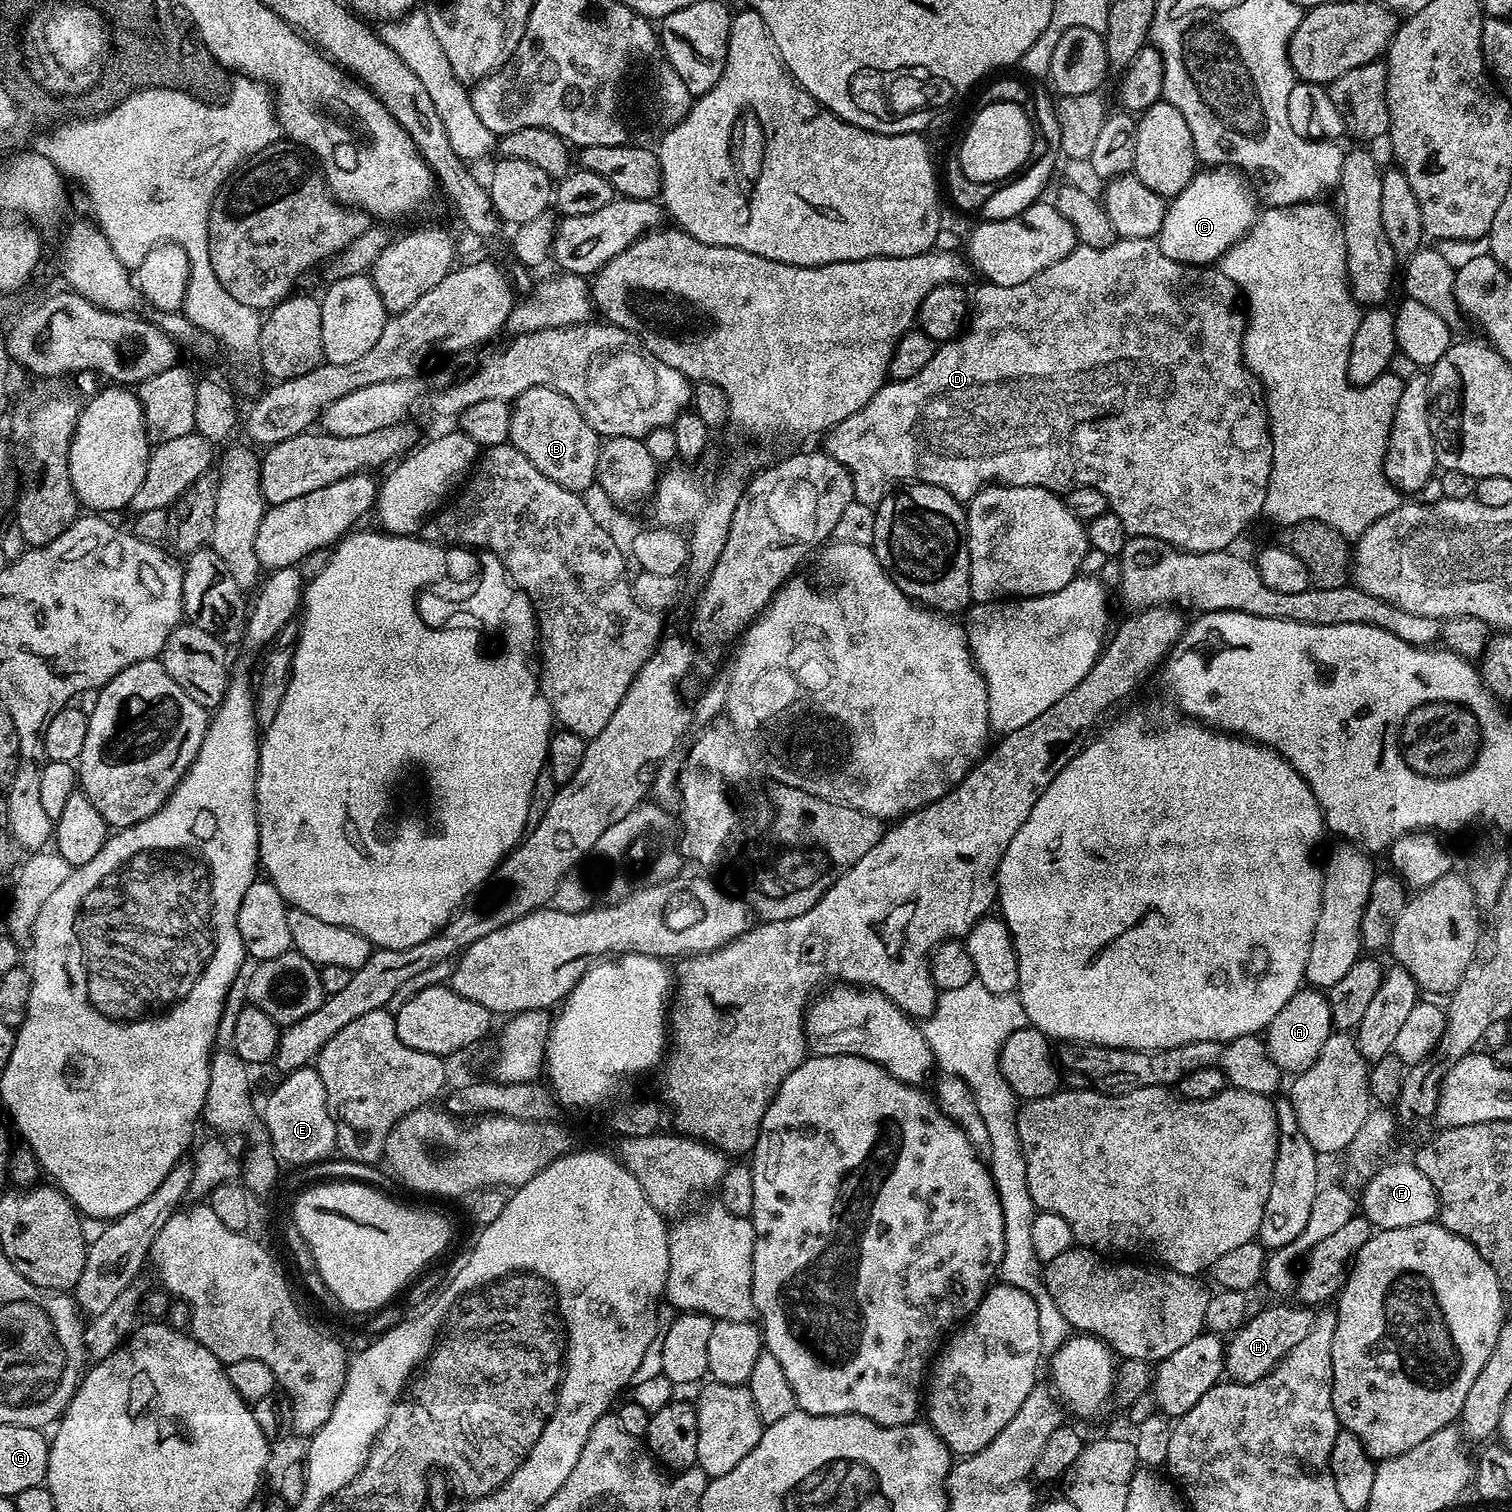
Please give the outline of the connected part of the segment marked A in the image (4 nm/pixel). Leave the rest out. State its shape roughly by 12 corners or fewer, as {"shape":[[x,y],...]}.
{"shape":[[1308,986],[1262,1039],[1281,1073],[1310,1070],[1333,1031],[1327,995]]}

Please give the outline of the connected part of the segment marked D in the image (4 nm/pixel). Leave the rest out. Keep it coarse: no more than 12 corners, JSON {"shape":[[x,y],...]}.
{"shape":[[1080,244],[823,437],[1222,552],[1272,435],[1236,284]]}

